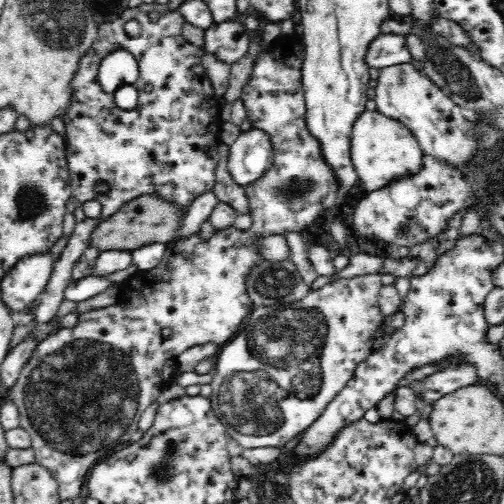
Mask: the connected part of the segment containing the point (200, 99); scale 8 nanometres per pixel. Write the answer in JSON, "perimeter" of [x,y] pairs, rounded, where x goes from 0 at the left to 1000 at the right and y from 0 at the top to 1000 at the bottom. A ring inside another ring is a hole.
{"perimeter":[[[278,8],[272,16],[254,16],[242,24],[238,36],[192,50],[192,71],[183,91],[155,123],[155,139],[137,161],[135,214],[127,218],[121,236],[127,242],[131,264],[127,268],[133,286],[133,323],[143,371],[143,391],[155,401],[147,431],[151,450],[139,468],[127,500],[107,518],[107,540],[91,567],[91,575],[79,587],[79,605],[67,623],[71,639],[103,639],[115,623],[119,603],[129,595],[133,565],[141,560],[145,524],[163,510],[167,496],[177,492],[177,470],[198,438],[224,429],[246,405],[264,393],[282,387],[310,387],[325,395],[327,403],[345,405],[359,417],[359,429],[369,429],[381,399],[421,379],[427,367],[427,331],[433,325],[433,290],[440,280],[437,272],[438,212],[419,159],[413,155],[407,135],[401,131],[403,97],[371,83],[361,71],[361,44],[365,34],[345,18],[341,24],[325,8]],[[298,24],[313,28],[310,44],[298,44]],[[256,38],[268,38],[280,50],[280,62],[272,73],[260,73],[250,65],[246,48]],[[252,99],[270,115],[278,151],[268,163],[274,177],[274,206],[258,218],[238,214],[226,202],[224,185],[212,185],[196,165],[194,141],[202,119],[220,103]],[[194,363],[210,365],[210,381],[194,381]],[[175,397],[190,397],[202,407],[202,425],[194,433],[175,433],[165,421],[165,409]]]}

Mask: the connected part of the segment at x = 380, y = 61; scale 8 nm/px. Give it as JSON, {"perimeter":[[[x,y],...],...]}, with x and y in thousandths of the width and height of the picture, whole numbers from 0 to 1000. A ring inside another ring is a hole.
{"perimeter":[[[756,65],[738,79],[726,99],[726,129],[738,143],[762,131],[817,123],[819,111],[806,77],[786,65]]]}

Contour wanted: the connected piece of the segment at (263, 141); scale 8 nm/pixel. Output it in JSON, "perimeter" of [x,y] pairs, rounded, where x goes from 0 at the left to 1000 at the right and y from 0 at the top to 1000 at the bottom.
{"perimeter":[[[504,250],[488,262],[476,260],[454,290],[454,343],[486,371],[538,335],[544,300],[538,270],[524,256]]]}

